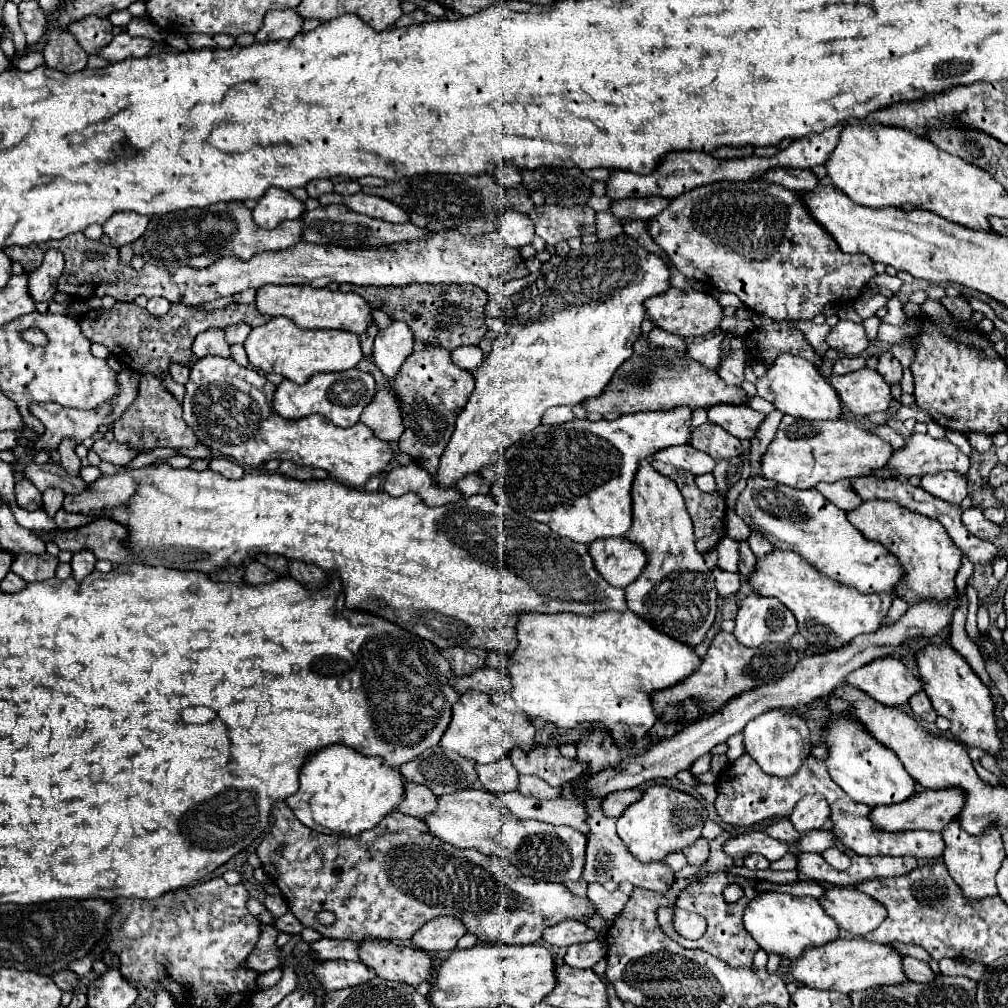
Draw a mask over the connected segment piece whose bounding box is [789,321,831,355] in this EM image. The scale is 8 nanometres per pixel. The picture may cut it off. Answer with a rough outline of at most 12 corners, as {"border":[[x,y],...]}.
{"border":[[789,321],[805,333],[819,355],[829,349],[831,327],[813,321]]}

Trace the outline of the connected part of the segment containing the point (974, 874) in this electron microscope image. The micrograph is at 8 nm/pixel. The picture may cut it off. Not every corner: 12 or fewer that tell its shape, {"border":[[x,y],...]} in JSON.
{"border":[[943,829],[943,861],[963,895],[997,895],[1007,857],[997,829],[965,835]]}

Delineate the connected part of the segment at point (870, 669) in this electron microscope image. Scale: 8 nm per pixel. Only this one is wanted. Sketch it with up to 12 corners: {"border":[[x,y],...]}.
{"border":[[893,657],[847,677],[889,707],[923,691],[921,679]]}

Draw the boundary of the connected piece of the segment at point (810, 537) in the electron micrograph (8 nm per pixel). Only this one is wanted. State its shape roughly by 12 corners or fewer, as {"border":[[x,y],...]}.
{"border":[[749,477],[735,513],[861,593],[897,559],[817,489]]}

